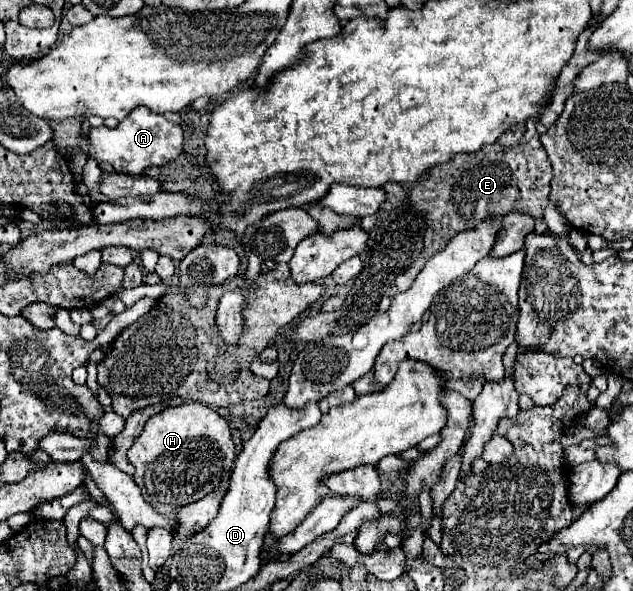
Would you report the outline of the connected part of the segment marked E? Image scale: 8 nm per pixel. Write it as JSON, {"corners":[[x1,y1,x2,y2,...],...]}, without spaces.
{"corners":[[533,119,527,121,527,131,517,147,503,147,493,143,485,145,477,153,461,153,451,157,447,163,431,167,413,183,409,199,413,199,417,209,425,213,425,247,417,261,395,279,399,291,409,289,427,259,439,253,457,233,473,229,487,219,505,217,511,211,531,215,535,221,543,219,543,209,549,203,547,195,553,169,539,141,539,133,535,131,535,123,537,121]]}

